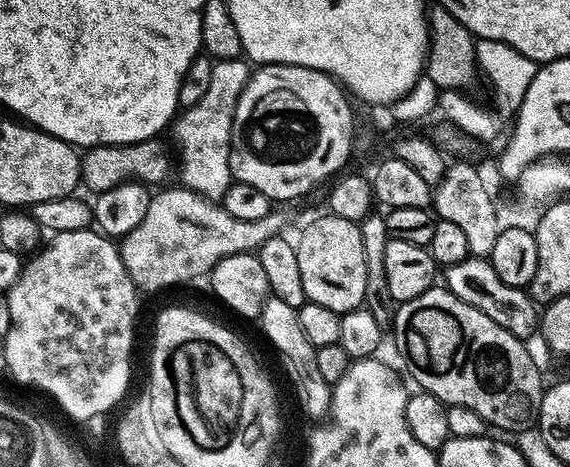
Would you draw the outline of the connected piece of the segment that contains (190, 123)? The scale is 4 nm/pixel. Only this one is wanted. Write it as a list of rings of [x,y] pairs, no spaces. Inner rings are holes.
[[[245,57],[215,61],[207,94],[200,100],[200,104],[185,107],[173,123],[172,131],[178,137],[182,152],[181,185],[206,198],[221,200],[230,187],[230,151],[235,141],[233,138],[236,137],[236,104],[251,73],[251,63]]]

